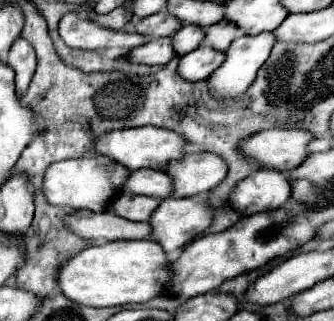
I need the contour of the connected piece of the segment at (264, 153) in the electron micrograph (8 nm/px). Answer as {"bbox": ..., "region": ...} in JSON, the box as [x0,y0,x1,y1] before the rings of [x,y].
{"bbox":[239,129,313,171],"region":[[[267,129],[253,133],[239,147],[241,155],[265,169],[291,171],[307,157],[307,145],[313,137],[299,129]]]}

